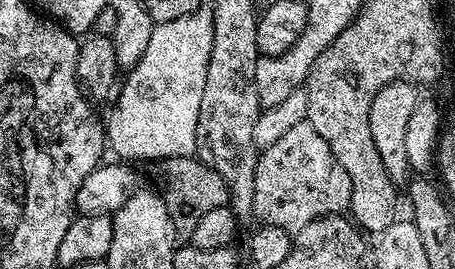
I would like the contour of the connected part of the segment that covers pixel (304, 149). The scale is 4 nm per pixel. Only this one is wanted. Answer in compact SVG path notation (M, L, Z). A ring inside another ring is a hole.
M304 122L259 152L253 202L259 224L281 226L281 230L294 234L317 218L338 216L350 209L349 174L345 174L345 166L337 162L333 150L329 150L329 142Z

